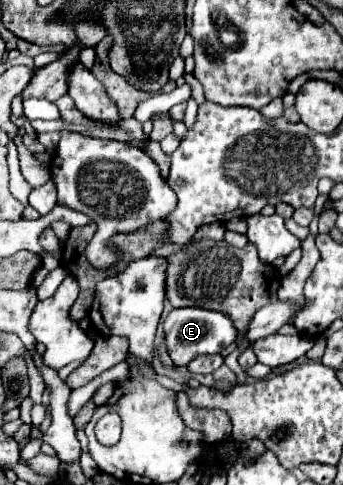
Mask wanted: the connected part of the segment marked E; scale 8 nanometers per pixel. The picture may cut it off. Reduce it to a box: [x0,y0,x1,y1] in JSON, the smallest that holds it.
[164,308,238,366]

